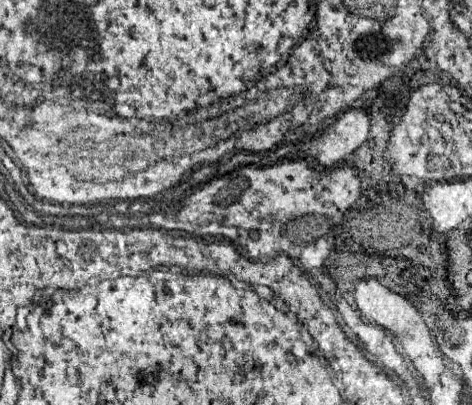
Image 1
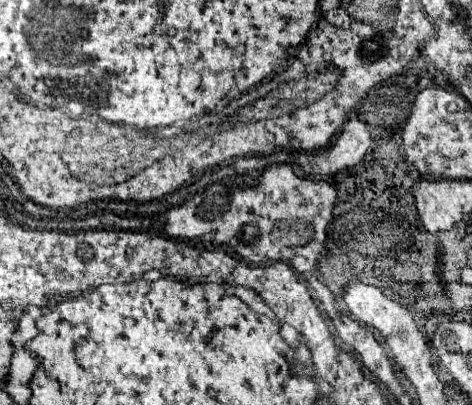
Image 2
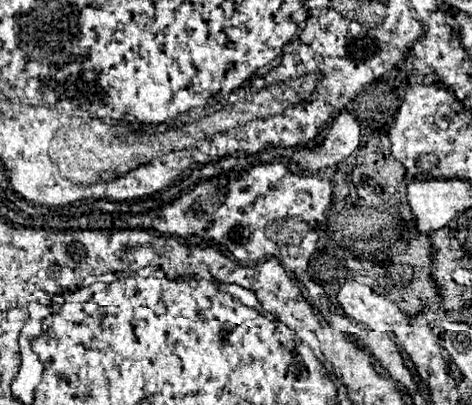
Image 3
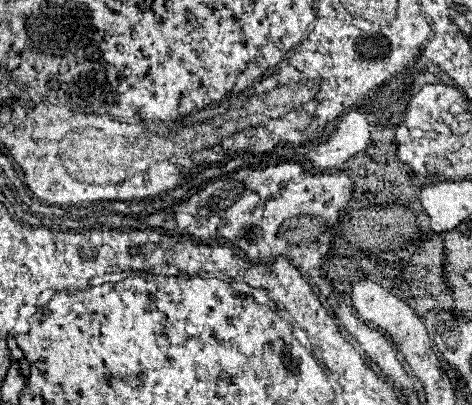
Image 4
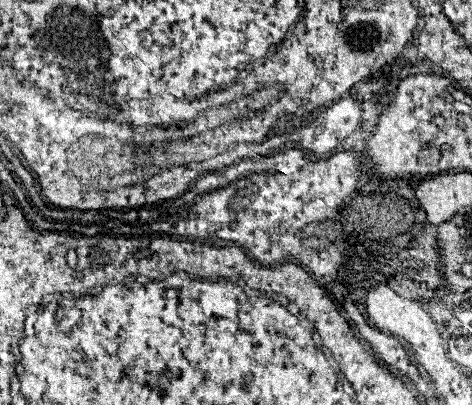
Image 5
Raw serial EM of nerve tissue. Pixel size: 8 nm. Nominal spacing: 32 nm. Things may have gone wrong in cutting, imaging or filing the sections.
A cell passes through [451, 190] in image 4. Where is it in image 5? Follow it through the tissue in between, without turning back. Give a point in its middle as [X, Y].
[442, 196]

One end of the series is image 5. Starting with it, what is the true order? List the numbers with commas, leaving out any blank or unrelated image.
5, 1, 4, 3, 2

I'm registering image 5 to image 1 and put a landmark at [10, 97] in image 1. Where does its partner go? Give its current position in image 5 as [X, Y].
[19, 105]

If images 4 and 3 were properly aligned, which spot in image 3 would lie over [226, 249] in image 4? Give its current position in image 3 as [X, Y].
[216, 248]

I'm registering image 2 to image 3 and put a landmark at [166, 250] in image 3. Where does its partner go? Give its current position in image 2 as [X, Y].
[176, 251]

